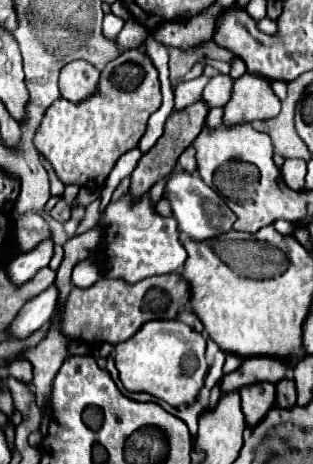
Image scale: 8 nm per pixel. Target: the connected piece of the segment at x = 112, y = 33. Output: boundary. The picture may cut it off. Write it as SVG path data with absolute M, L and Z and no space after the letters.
M105 19L103 21L103 29L105 29L105 37L117 37L119 31L123 29L125 25L125 19Z

